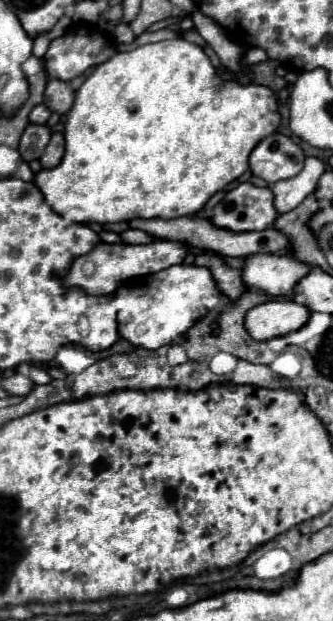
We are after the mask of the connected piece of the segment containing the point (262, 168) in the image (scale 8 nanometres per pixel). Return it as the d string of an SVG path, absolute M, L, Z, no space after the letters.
M281 133L265 137L249 155L251 173L265 179L267 183L295 177L303 169L303 161L305 155L299 145Z

